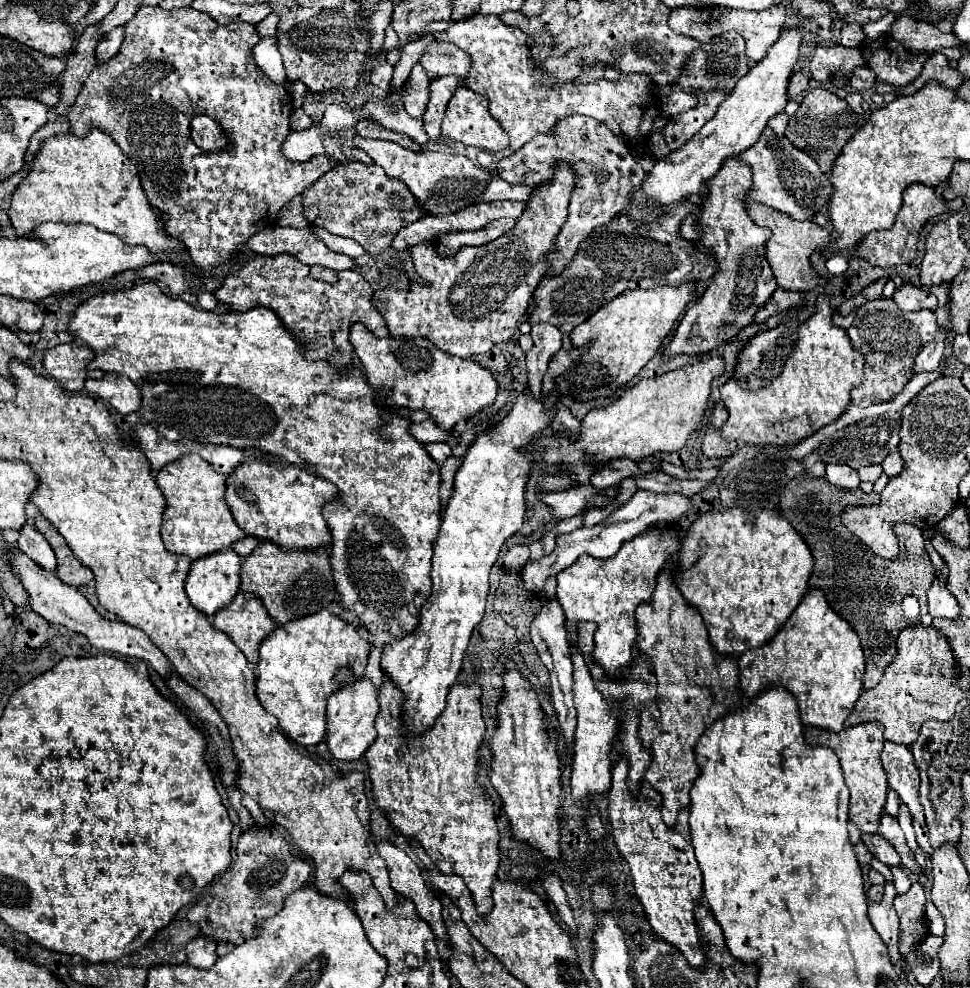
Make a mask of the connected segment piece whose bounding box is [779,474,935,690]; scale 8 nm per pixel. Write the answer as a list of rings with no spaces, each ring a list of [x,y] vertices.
[[[801,474],[801,476],[793,478],[791,482],[787,482],[787,486],[781,494],[781,500],[779,500],[779,508],[781,508],[783,518],[787,518],[801,532],[801,536],[805,538],[807,546],[811,548],[811,552],[815,556],[815,568],[813,568],[813,574],[809,578],[809,588],[823,590],[831,608],[837,614],[841,614],[861,638],[861,646],[865,650],[865,660],[867,660],[865,678],[863,678],[863,688],[865,690],[873,688],[881,680],[883,670],[895,658],[895,654],[897,654],[897,646],[895,646],[897,634],[905,626],[915,624],[909,618],[903,618],[903,610],[901,610],[903,598],[907,594],[913,594],[921,604],[921,612],[927,612],[927,590],[931,586],[931,580],[935,578],[935,568],[933,568],[929,556],[925,556],[925,552],[923,552],[923,534],[921,534],[919,528],[915,528],[911,524],[899,524],[895,528],[895,532],[899,534],[901,552],[899,552],[899,558],[895,562],[891,562],[891,560],[875,558],[875,554],[841,524],[839,514],[841,514],[843,506],[847,506],[847,504],[877,504],[877,502],[879,502],[879,496],[875,492],[865,494],[861,488],[835,490],[835,486],[831,486],[825,480],[825,476],[817,478],[817,476],[811,476],[811,474]]]

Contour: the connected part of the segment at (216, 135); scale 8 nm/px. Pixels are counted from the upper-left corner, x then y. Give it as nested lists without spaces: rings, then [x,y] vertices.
[[[195,116],[191,122],[191,140],[209,152],[223,148],[223,132],[215,120],[209,116]]]

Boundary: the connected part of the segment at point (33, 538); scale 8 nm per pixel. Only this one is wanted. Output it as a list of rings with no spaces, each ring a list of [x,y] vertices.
[[[25,524],[21,530],[19,530],[19,542],[17,542],[17,548],[31,556],[39,566],[43,566],[45,570],[55,570],[55,554],[51,550],[51,546],[45,542],[45,536],[35,530],[33,524]]]

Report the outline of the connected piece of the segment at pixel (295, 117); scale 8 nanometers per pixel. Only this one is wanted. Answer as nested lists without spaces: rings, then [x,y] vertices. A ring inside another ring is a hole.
[[[297,108],[291,112],[291,130],[305,130],[305,128],[311,128],[315,122],[311,116],[307,116],[303,112],[303,108]]]

